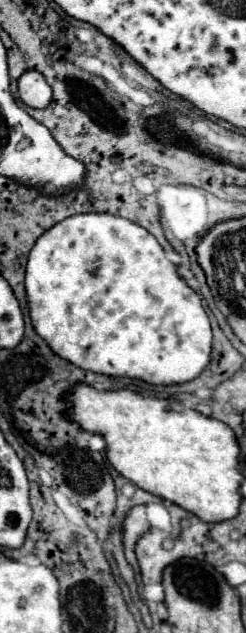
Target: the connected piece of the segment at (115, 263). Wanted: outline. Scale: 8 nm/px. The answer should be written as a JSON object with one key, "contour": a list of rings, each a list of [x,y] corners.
{"contour":[[[78,213],[78,215],[68,217],[66,221],[56,223],[52,229],[48,229],[30,251],[28,265],[26,265],[26,295],[28,295],[28,309],[30,309],[30,317],[32,317],[32,325],[36,333],[50,345],[50,349],[56,355],[78,365],[80,369],[102,373],[108,377],[132,377],[132,379],[140,379],[152,385],[180,385],[180,383],[194,381],[210,363],[212,327],[210,327],[210,319],[202,307],[200,297],[178,275],[176,265],[166,259],[164,249],[160,247],[156,237],[148,233],[144,227],[124,217],[118,217],[112,213]]]}

